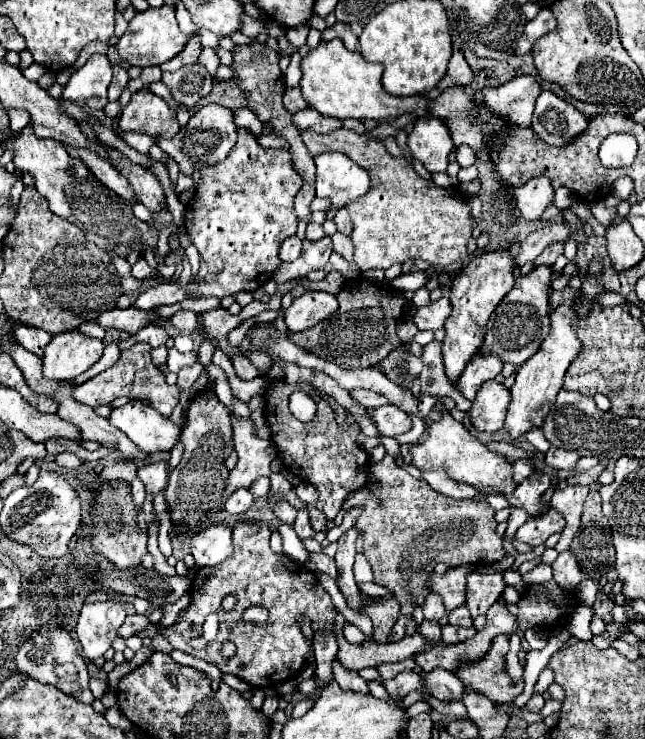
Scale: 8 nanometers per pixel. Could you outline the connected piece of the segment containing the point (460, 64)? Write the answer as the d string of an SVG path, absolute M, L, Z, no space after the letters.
M455 49L455 51L453 51L453 57L451 57L451 61L449 61L449 69L447 69L447 73L443 75L443 79L439 81L439 85L424 95L428 99L435 99L435 97L438 97L441 91L445 91L447 87L451 87L451 85L463 85L463 87L465 87L465 85L469 85L471 81L473 81L473 71L471 71L471 67L467 65L467 61L465 61L461 49Z

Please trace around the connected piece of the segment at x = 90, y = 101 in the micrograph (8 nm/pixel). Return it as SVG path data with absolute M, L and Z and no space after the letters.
M93 55L81 69L77 69L63 89L63 99L91 109L103 109L105 117L113 119L119 111L119 101L107 103L107 87L111 83L111 63L105 55Z

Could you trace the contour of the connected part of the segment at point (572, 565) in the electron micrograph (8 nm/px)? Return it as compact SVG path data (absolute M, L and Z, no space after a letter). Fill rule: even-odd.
M569 551L559 553L559 557L555 559L555 563L551 567L553 567L553 579L567 593L573 593L577 589L577 585L585 579L585 575L583 575L583 571L579 567L579 561L573 559L569 555Z

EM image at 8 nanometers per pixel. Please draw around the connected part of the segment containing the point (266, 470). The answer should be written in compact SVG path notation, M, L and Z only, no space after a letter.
M233 417L233 441L235 441L235 451L239 455L239 461L237 461L237 467L229 473L227 487L223 489L223 495L219 497L219 503L213 511L221 511L233 491L241 487L249 489L255 479L269 477L271 475L269 463L277 457L273 441L261 441L259 437L255 437L251 419Z

